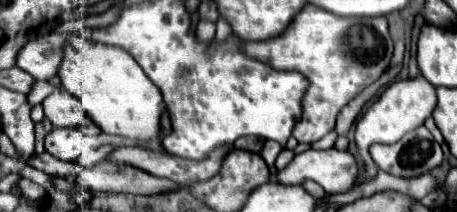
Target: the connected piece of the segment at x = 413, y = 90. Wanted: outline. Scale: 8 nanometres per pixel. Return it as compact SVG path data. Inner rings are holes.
M421 74L417 78L409 78L409 80L397 80L391 86L387 86L387 90L381 94L381 98L367 108L367 112L361 116L361 120L357 122L355 128L355 142L359 148L359 154L365 162L365 180L371 180L377 174L377 166L369 156L369 146L379 142L379 144L393 144L399 142L407 132L415 130L417 126L421 126L425 122L427 116L431 116L433 108L437 104L437 96L435 96L435 86L431 82L427 82Z

